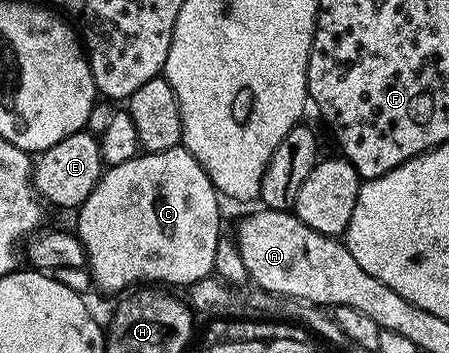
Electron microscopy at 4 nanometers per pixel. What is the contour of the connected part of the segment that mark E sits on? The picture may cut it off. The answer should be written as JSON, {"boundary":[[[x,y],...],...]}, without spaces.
{"boundary":[[[75,131],[60,138],[55,147],[44,149],[33,161],[33,188],[36,189],[38,198],[46,202],[49,200],[61,209],[76,211],[85,202],[87,195],[95,191],[102,172],[100,140],[88,131]]]}

